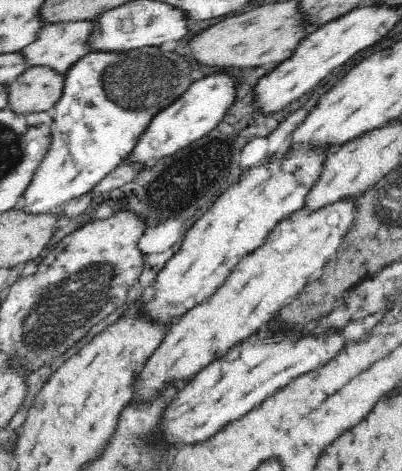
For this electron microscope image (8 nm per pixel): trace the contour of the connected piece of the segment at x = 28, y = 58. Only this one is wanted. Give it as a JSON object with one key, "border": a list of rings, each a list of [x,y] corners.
{"border":[[[89,20],[67,23],[46,23],[40,28],[36,40],[28,44],[28,46],[24,46],[18,53],[24,57],[24,65],[28,69],[32,67],[48,67],[48,69],[54,70],[54,73],[64,75],[66,70],[76,60],[90,53],[90,47],[88,47],[90,32],[92,32],[92,21]]]}

